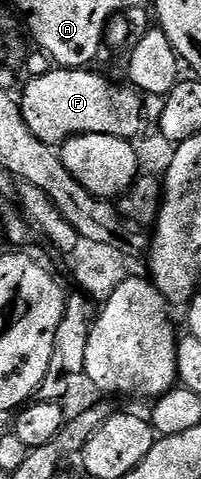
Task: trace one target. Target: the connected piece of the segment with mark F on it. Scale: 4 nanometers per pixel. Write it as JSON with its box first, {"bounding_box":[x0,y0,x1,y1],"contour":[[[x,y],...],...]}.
{"bounding_box":[20,66,144,146],"contour":[[[55,66],[48,74],[43,76],[36,76],[27,79],[25,82],[26,89],[23,90],[22,96],[20,95],[20,103],[22,106],[22,113],[24,114],[24,122],[28,122],[28,130],[32,130],[32,134],[36,134],[36,138],[40,138],[40,142],[51,146],[61,146],[66,141],[73,138],[73,136],[87,136],[88,134],[108,134],[109,136],[115,136],[121,140],[128,140],[131,142],[137,141],[137,136],[142,132],[142,100],[144,101],[143,93],[139,92],[137,88],[133,86],[127,86],[122,84],[110,84],[110,80],[106,76],[101,76],[98,72],[90,72],[89,67],[85,68],[59,68]]]}

